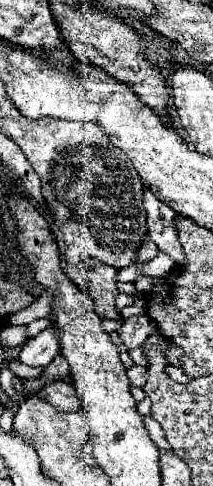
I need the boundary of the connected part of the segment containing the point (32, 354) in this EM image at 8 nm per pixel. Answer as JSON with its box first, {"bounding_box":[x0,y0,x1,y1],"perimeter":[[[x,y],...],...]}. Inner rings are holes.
{"bounding_box":[19,328,59,366],"perimeter":[[[53,328],[27,340],[19,352],[19,362],[27,366],[47,366],[59,354],[59,338]]]}

